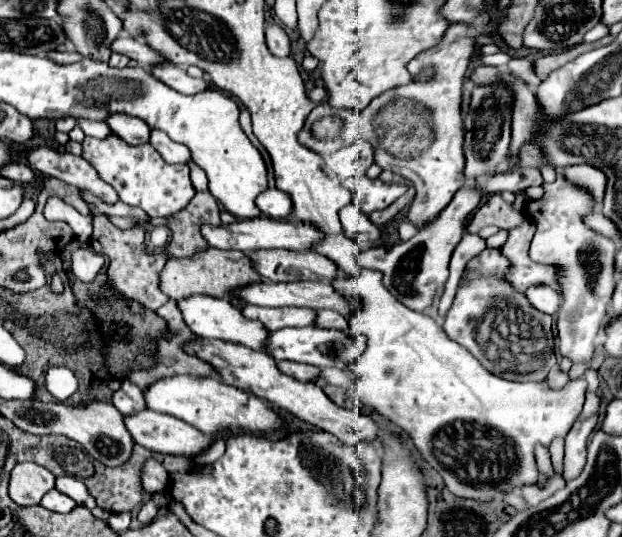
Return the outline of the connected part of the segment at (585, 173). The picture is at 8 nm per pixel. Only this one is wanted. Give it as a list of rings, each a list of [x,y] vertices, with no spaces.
[[[588,163],[572,165],[572,167],[564,169],[564,177],[570,183],[586,189],[594,201],[594,211],[602,211],[602,199],[604,199],[604,191],[606,191],[606,175],[598,167],[588,165]]]

